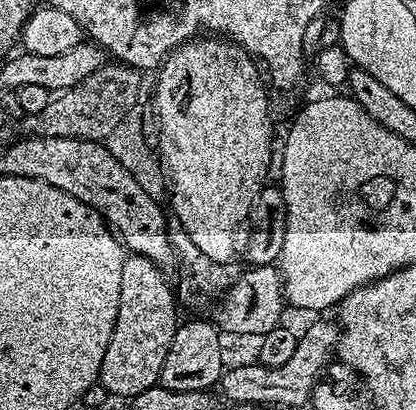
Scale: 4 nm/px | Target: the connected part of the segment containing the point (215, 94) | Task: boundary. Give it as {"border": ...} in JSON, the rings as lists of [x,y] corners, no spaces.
{"border":[[[197,36],[192,40],[182,42],[177,49],[172,50],[171,53],[167,55],[165,61],[161,63],[155,74],[155,77],[157,77],[157,87],[153,90],[153,106],[157,109],[157,122],[161,125],[161,150],[159,146],[159,161],[167,186],[169,182],[169,202],[173,205],[171,214],[172,217],[179,220],[179,224],[185,229],[187,236],[191,240],[191,244],[195,244],[195,248],[199,248],[199,252],[203,252],[203,256],[207,256],[210,262],[214,264],[229,262],[236,254],[239,254],[239,246],[237,250],[237,237],[241,234],[241,225],[243,225],[244,222],[246,225],[246,223],[250,221],[253,213],[253,203],[257,201],[257,197],[260,196],[261,190],[267,185],[267,179],[269,178],[271,152],[275,145],[272,122],[274,119],[271,117],[271,111],[269,109],[270,91],[263,81],[262,71],[259,69],[259,66],[259,71],[257,71],[256,65],[258,66],[258,63],[255,61],[254,55],[245,50],[244,47],[224,36]]]}

